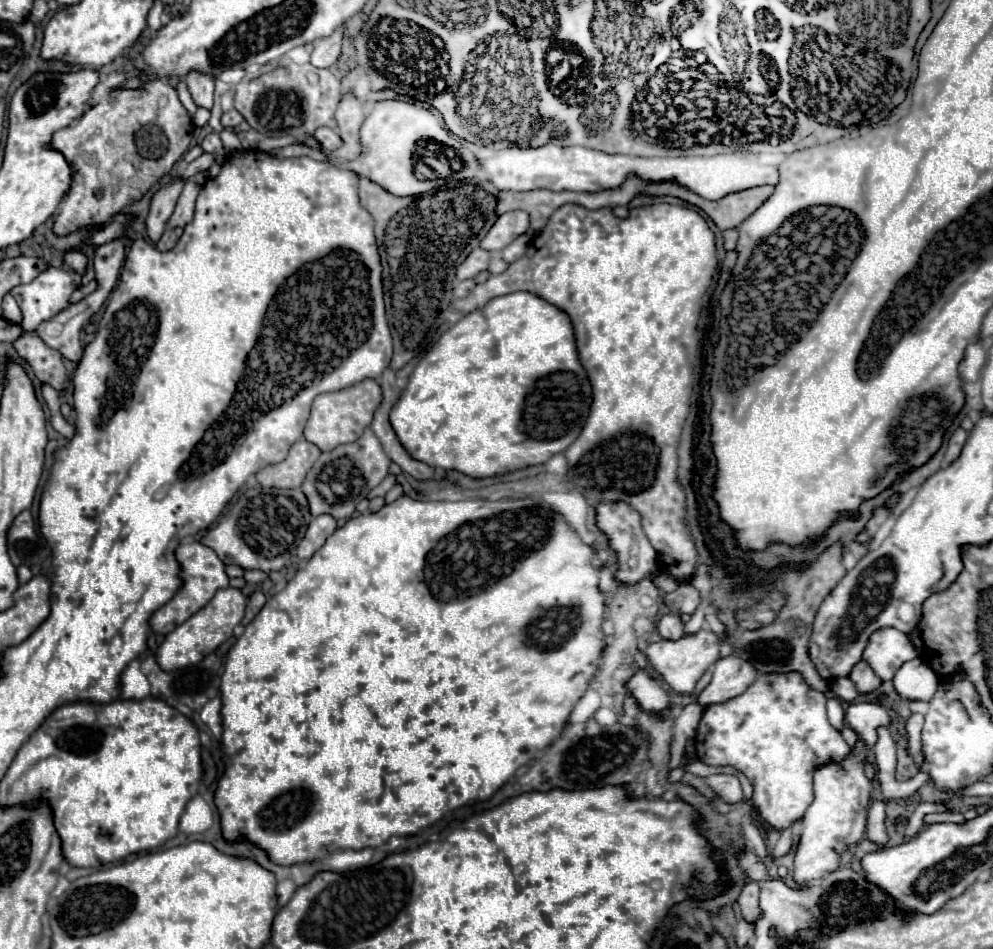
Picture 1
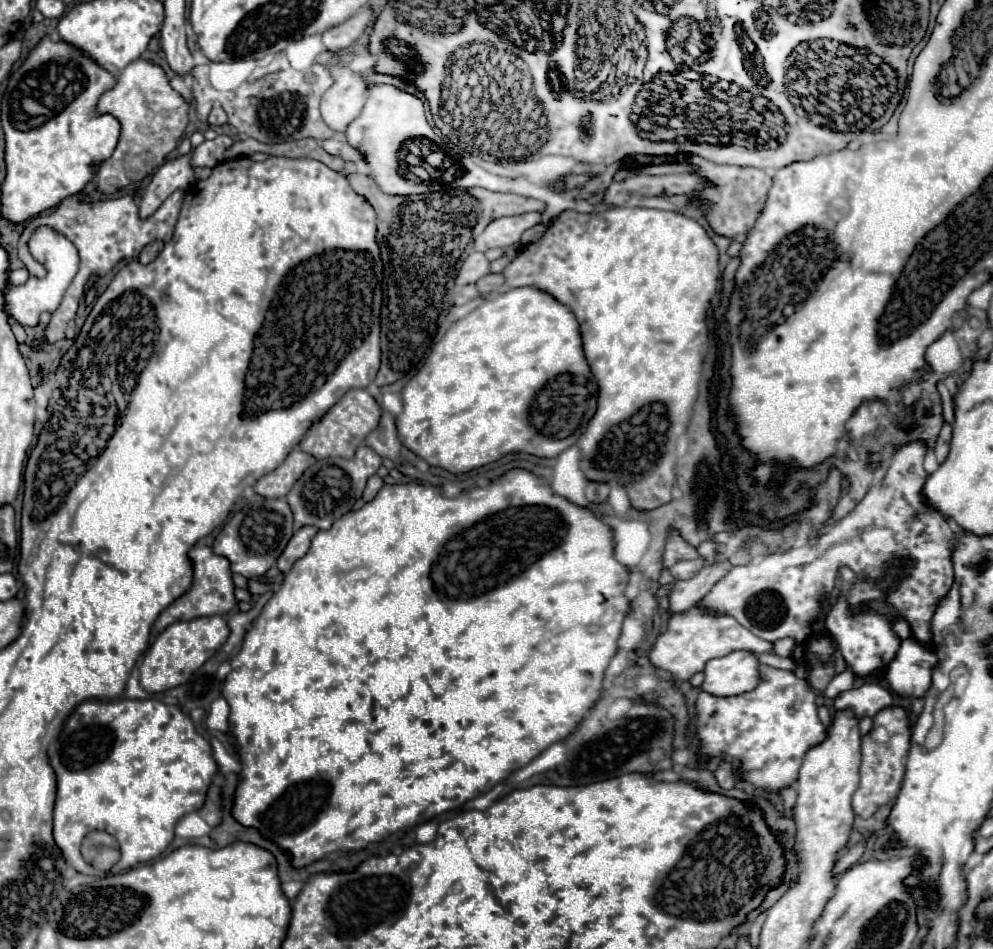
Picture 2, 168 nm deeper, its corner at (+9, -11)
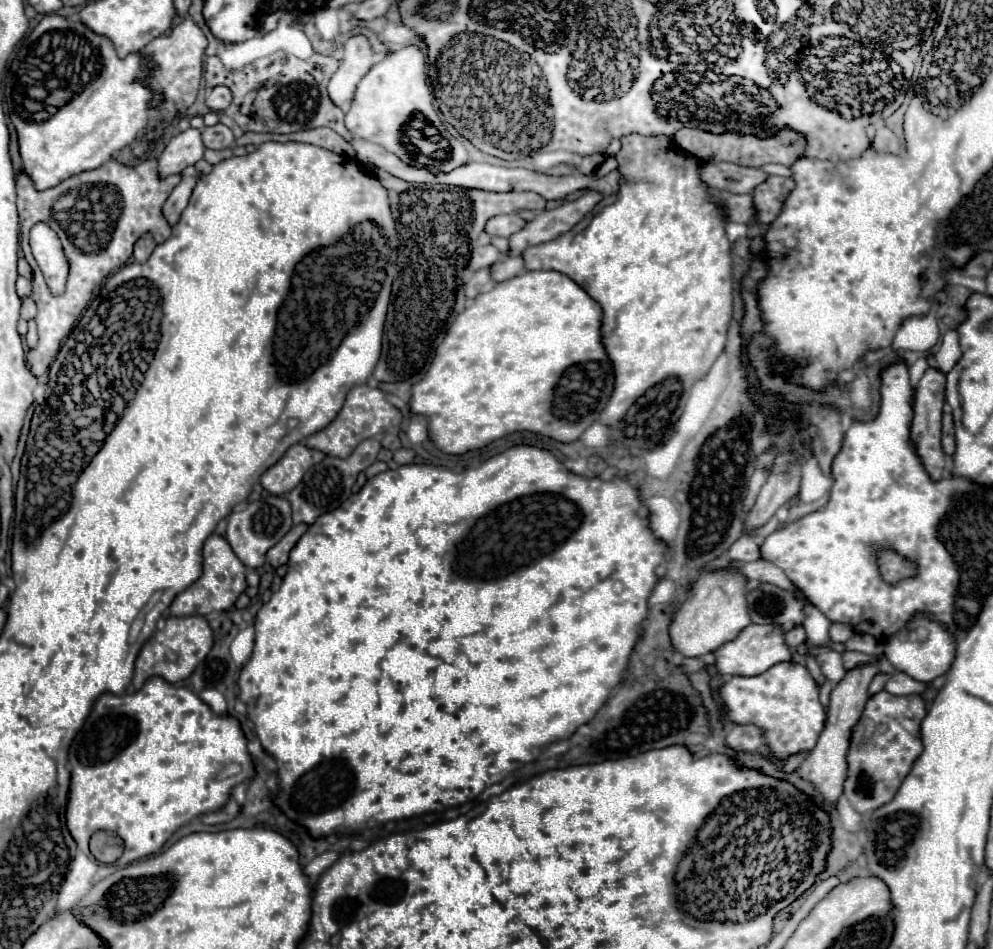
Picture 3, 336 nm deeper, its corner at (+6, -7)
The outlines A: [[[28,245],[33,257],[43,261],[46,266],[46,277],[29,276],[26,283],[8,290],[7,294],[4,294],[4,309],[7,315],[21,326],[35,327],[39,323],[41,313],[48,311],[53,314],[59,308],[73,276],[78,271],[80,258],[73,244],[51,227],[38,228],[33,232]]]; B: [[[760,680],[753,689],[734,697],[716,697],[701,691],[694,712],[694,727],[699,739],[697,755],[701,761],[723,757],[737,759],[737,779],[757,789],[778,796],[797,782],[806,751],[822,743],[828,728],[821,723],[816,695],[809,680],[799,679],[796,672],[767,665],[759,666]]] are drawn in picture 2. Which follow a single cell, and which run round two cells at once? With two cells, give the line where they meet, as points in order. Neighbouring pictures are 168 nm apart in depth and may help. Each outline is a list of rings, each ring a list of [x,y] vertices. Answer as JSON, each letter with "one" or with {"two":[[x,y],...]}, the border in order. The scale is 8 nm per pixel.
{"A":"one","B":"one"}

